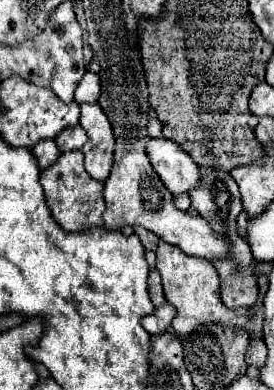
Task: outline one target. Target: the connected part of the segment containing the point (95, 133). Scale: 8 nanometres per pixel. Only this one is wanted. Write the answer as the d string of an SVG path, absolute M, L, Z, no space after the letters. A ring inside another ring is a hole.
M95 103L95 105L81 105L79 125L89 135L89 141L81 149L85 153L85 169L93 179L105 181L111 173L115 151L115 137L111 123L103 113L103 109Z

